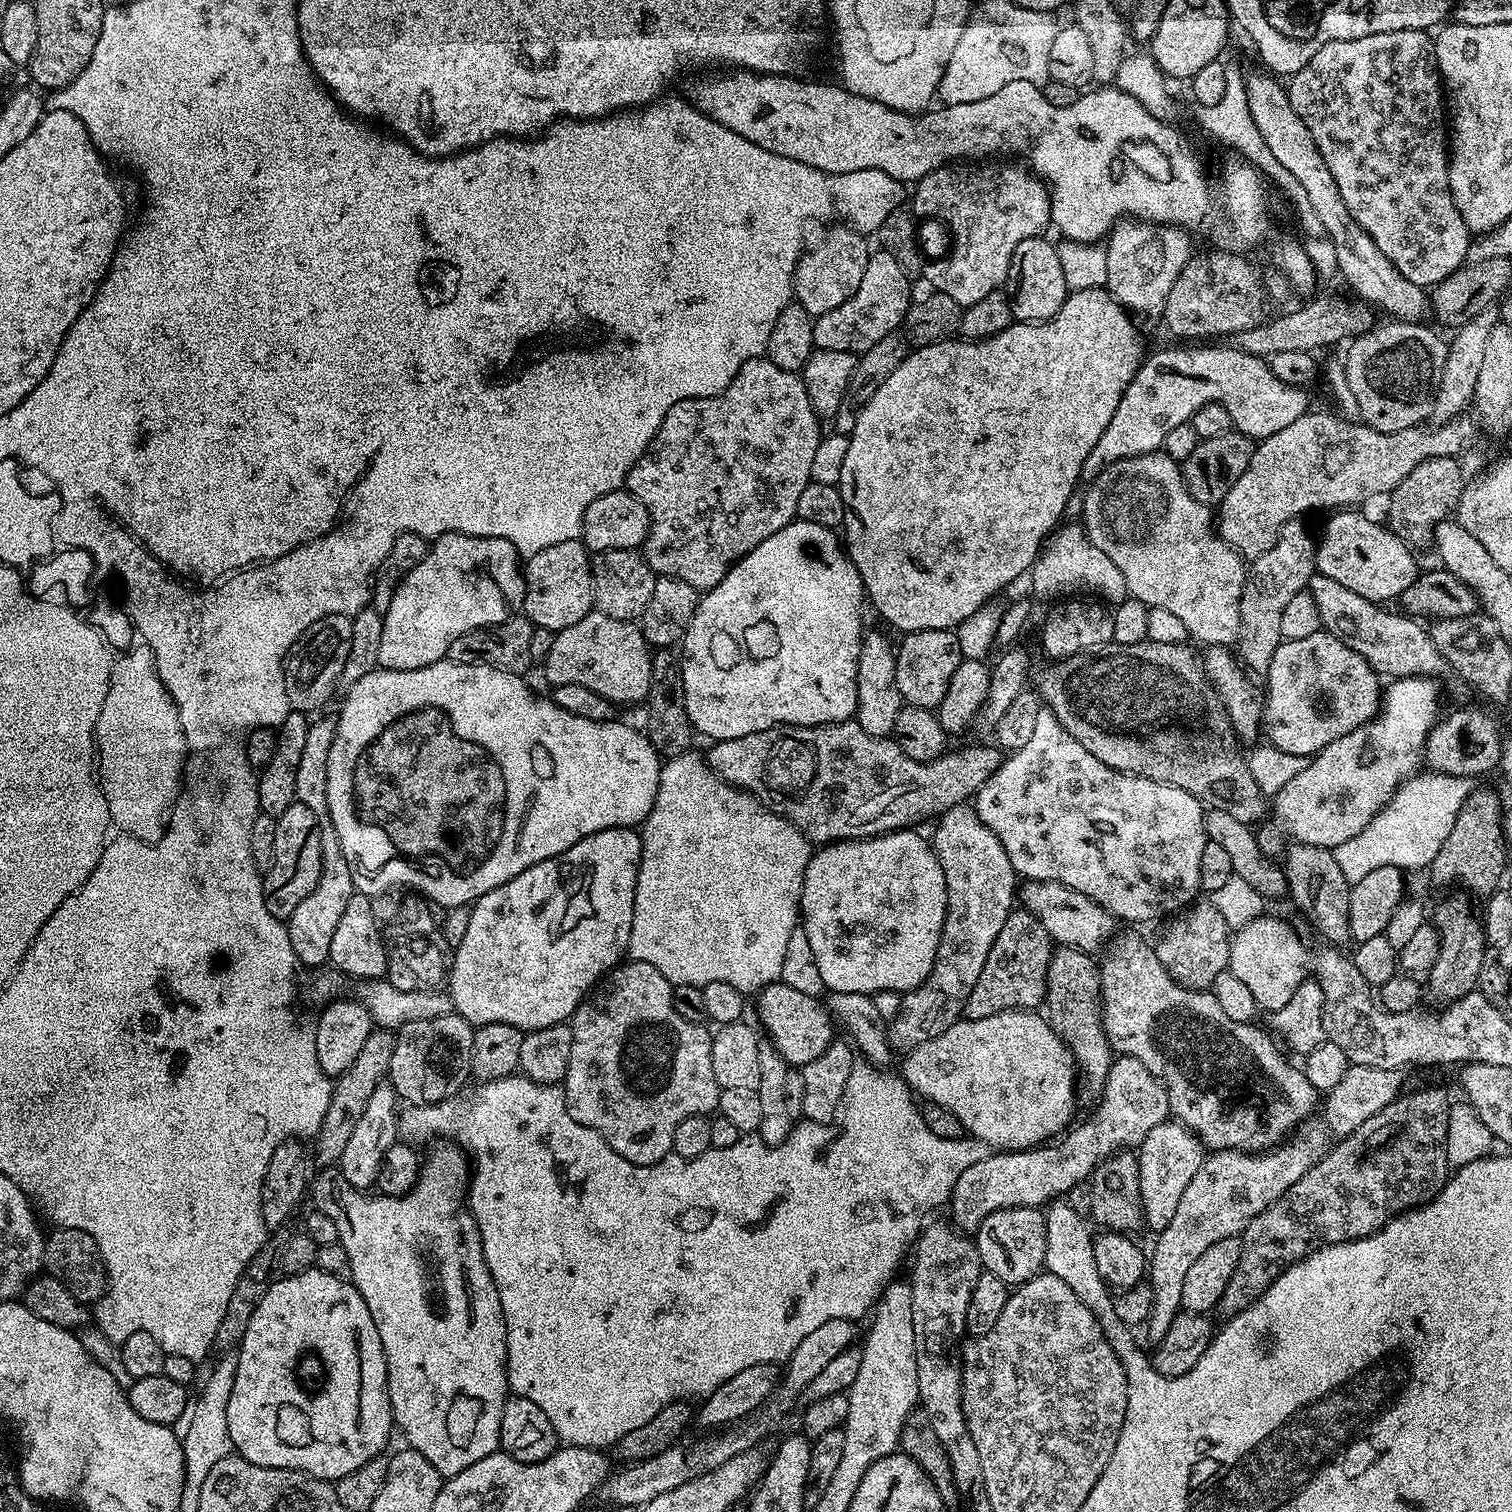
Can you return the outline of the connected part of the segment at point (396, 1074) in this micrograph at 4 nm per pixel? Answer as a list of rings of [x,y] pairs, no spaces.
[[[455,1014],[426,1022],[403,1024],[395,1033],[396,1045],[390,1058],[387,1079],[405,1105],[440,1104],[455,1097],[472,1076],[474,1028]]]

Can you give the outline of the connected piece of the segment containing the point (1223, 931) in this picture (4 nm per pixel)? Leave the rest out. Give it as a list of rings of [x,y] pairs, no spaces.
[[[1198,900],[1181,909],[1159,925],[1152,945],[1158,960],[1179,984],[1193,990],[1209,989],[1218,976],[1227,969],[1231,929],[1224,912],[1209,900]]]

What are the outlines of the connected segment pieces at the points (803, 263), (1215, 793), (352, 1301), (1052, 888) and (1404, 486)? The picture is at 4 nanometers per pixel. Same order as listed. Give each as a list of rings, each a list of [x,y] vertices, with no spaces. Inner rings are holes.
[[[851,226],[832,228],[816,245],[809,247],[801,255],[792,275],[792,294],[795,303],[801,304],[813,318],[842,306],[858,285],[862,283],[862,274],[870,255],[870,247],[863,235]]]
[[[1150,639],[1133,644],[1117,644],[1115,642],[1101,644],[1099,648],[1093,648],[1091,652],[1079,652],[1049,663],[1052,665],[1048,668],[1048,676],[1038,677],[1034,688],[1041,701],[1056,715],[1058,722],[1062,722],[1064,729],[1070,734],[1074,734],[1074,738],[1078,738],[1078,742],[1082,742],[1082,746],[1086,746],[1086,750],[1090,750],[1090,754],[1094,754],[1094,758],[1098,758],[1098,762],[1106,762],[1106,766],[1119,772],[1129,772],[1132,776],[1145,776],[1154,782],[1178,786],[1182,790],[1194,794],[1194,798],[1205,805],[1226,810],[1226,814],[1238,818],[1238,822],[1256,826],[1256,823],[1267,812],[1269,815],[1269,801],[1263,790],[1255,784],[1254,775],[1250,772],[1248,765],[1248,756],[1244,752],[1240,753],[1241,741],[1232,730],[1232,723],[1226,714],[1224,703],[1218,698],[1218,694],[1212,689],[1208,676],[1204,673],[1203,663],[1188,647],[1187,643],[1171,644],[1170,642],[1154,642]]]
[[[317,1267],[297,1276],[273,1279],[266,1294],[262,1294],[262,1302],[258,1302],[258,1310],[254,1310],[254,1318],[250,1318],[250,1326],[246,1326],[246,1334],[242,1338],[239,1351],[234,1388],[230,1393],[226,1411],[227,1429],[235,1455],[258,1466],[296,1468],[299,1472],[309,1472],[320,1480],[335,1482],[346,1474],[354,1474],[358,1466],[366,1466],[366,1462],[385,1451],[384,1447],[387,1446],[392,1432],[394,1436],[392,1407],[388,1397],[388,1363],[384,1357],[382,1338],[378,1338],[378,1326],[374,1326],[374,1318],[370,1318],[370,1309],[367,1308],[366,1302],[362,1302],[362,1294],[358,1294],[358,1290],[348,1280],[338,1278],[334,1274],[326,1274]]]
[[[1024,880],[1018,888],[1018,900],[1026,911],[1042,922],[1053,941],[1065,948],[1096,954],[1111,941],[1117,931],[1118,920],[1112,913],[1098,906],[1098,902],[1086,898],[1086,894],[1078,894],[1078,890],[1070,890],[1070,886],[1062,886],[1053,880]]]
[[[1454,456],[1430,458],[1414,466],[1414,470],[1410,470],[1410,474],[1406,474],[1406,478],[1402,478],[1402,482],[1398,482],[1398,486],[1387,497],[1387,527],[1391,528],[1392,533],[1399,536],[1405,544],[1409,546],[1431,545],[1435,527],[1455,513],[1466,483],[1466,475],[1464,476],[1463,470],[1460,469],[1460,462]]]

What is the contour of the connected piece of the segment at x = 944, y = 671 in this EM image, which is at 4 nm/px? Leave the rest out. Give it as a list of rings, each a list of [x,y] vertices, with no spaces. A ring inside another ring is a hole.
[[[950,628],[918,630],[907,633],[901,640],[904,641],[895,649],[894,678],[898,682],[898,694],[910,706],[939,709],[942,698],[946,698],[946,686],[950,686],[954,670],[958,670],[964,659],[955,631]]]

